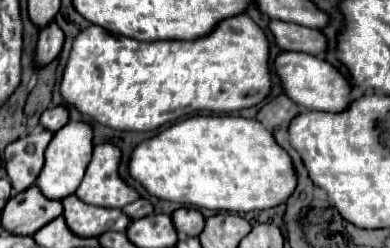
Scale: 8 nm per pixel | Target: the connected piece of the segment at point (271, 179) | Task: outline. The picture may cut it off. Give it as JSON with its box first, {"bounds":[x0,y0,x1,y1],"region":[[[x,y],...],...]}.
{"bounds":[128,115,296,211],"region":[[[192,115],[172,127],[160,131],[158,135],[138,143],[132,149],[128,161],[128,173],[138,181],[150,195],[166,201],[176,201],[186,207],[204,207],[212,211],[260,211],[284,203],[294,187],[296,175],[288,153],[278,147],[268,129],[262,129],[258,121],[234,117],[234,115]]]}

